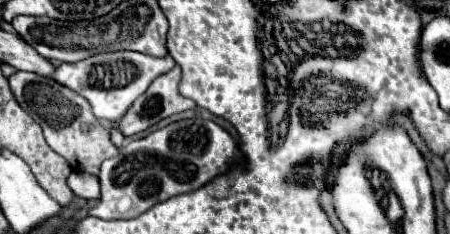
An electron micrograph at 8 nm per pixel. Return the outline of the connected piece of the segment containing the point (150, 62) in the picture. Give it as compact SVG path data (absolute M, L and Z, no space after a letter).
M116 51L116 53L98 53L78 63L60 63L54 69L52 79L80 93L90 103L92 113L98 119L114 121L128 111L134 99L140 97L156 77L168 73L172 67L174 67L174 59L170 55L150 57L136 51Z

